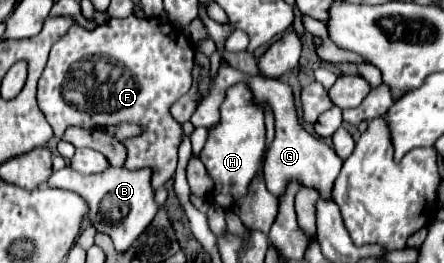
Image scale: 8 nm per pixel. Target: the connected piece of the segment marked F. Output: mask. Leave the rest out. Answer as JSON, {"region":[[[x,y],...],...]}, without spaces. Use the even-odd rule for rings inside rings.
{"region":[[[111,19],[93,31],[73,25],[67,37],[57,41],[49,53],[37,85],[37,101],[57,139],[63,139],[69,127],[103,129],[119,123],[139,125],[142,134],[123,141],[127,149],[125,167],[131,171],[151,167],[151,187],[157,189],[173,177],[177,167],[183,129],[171,116],[170,109],[183,95],[183,85],[191,85],[193,55],[191,41],[169,21]]]}

